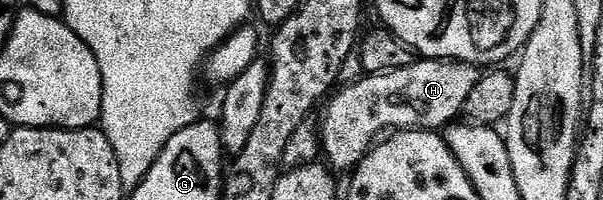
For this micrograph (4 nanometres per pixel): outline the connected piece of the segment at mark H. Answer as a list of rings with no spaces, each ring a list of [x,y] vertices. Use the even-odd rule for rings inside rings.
[[[419,58],[401,70],[380,76],[364,75],[340,87],[326,101],[327,113],[321,116],[321,152],[325,158],[327,155],[326,163],[336,173],[350,173],[367,157],[376,141],[392,130],[446,129],[464,115],[463,107],[480,75],[476,65],[460,60]]]

